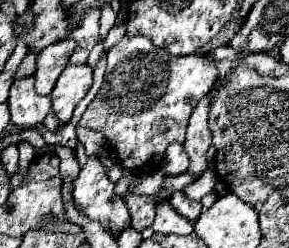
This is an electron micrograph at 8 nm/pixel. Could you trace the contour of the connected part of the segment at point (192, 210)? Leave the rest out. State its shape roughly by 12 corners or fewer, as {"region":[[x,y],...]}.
{"region":[[173,193],[171,203],[183,217],[195,223],[201,203]]}

